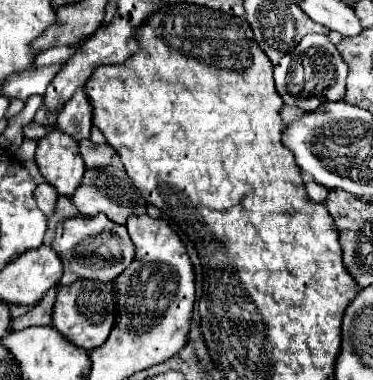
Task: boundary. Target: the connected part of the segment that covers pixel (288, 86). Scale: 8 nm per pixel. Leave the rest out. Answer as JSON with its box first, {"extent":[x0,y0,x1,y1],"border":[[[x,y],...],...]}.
{"extent":[275,33,347,113],"border":[[[315,33],[305,35],[303,41],[293,51],[285,53],[281,61],[275,65],[277,93],[283,97],[287,105],[295,105],[305,113],[313,113],[323,103],[329,101],[343,101],[345,79],[347,79],[347,65],[327,35],[315,35]]]}

